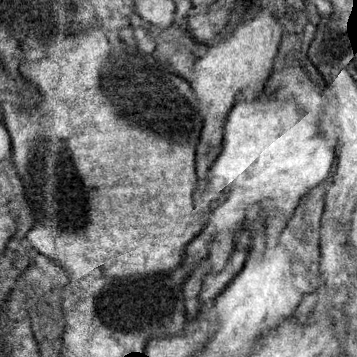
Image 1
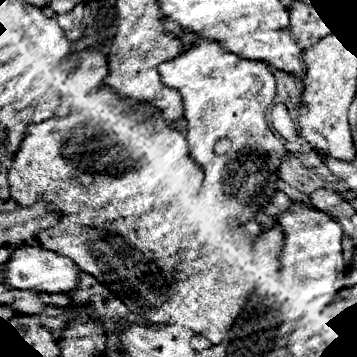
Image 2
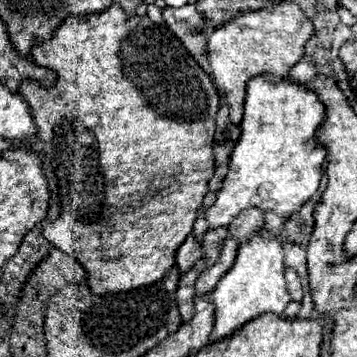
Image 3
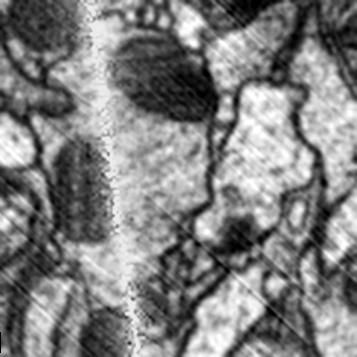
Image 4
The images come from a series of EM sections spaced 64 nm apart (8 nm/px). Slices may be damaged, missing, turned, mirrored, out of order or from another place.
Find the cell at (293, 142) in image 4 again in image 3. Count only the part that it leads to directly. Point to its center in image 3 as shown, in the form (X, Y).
(274, 170)

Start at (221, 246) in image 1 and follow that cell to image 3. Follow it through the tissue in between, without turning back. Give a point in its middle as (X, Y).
(214, 241)

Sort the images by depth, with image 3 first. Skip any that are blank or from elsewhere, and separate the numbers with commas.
3, 1, 4, 2

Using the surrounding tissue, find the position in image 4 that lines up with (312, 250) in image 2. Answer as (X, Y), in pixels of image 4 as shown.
(223, 319)

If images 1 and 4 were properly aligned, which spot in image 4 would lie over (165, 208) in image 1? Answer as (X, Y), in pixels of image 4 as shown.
(176, 187)

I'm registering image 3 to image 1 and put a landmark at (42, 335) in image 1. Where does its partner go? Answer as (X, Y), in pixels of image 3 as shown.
(21, 356)

